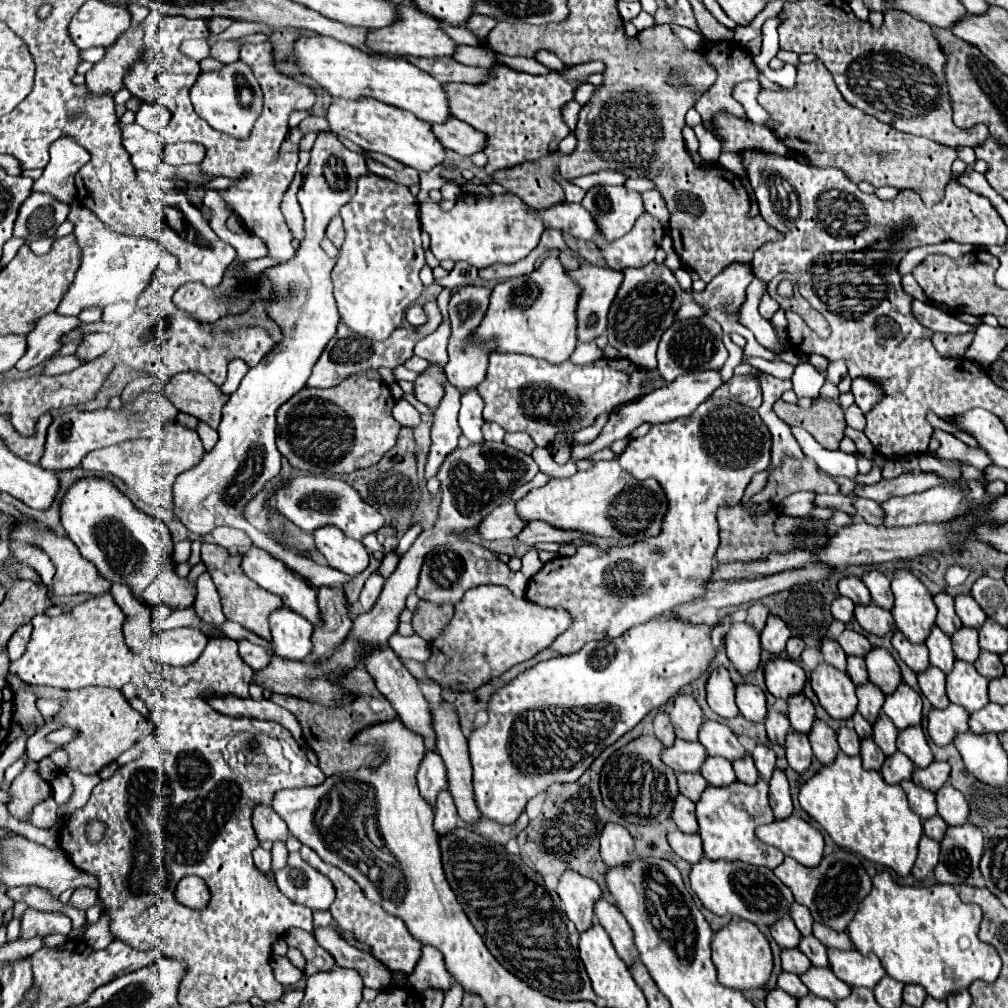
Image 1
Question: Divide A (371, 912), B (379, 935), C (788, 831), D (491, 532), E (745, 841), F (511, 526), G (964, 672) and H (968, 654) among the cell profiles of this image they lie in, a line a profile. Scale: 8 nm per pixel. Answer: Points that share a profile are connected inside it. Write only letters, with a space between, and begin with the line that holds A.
A B
C
D F
E
G
H

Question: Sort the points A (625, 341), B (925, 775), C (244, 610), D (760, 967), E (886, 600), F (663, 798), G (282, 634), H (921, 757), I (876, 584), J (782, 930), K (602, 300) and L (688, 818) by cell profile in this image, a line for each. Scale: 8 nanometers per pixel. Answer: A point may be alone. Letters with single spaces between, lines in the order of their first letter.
A
B
C
D
E I
F
G
H
J
K
L

